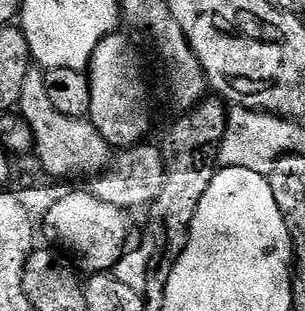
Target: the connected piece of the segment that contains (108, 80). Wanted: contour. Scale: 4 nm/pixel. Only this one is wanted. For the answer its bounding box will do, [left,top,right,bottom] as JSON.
[88,34,150,149]

